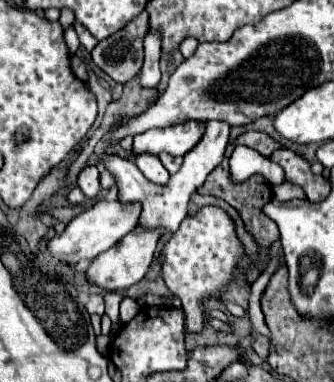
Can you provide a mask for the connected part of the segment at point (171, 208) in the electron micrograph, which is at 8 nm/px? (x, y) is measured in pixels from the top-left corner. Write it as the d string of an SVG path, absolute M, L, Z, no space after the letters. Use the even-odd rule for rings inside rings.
M208 121L206 123L206 133L202 137L202 141L184 155L184 163L178 169L178 173L170 175L166 185L154 185L152 181L148 181L140 169L134 165L132 159L122 159L118 155L102 155L102 163L104 167L116 177L116 185L118 185L118 193L120 193L120 201L122 203L134 203L140 201L142 203L142 215L140 215L140 225L142 229L150 229L150 227L158 227L158 229L168 229L168 231L176 231L182 223L182 219L186 217L186 207L190 201L190 195L206 181L206 177L210 175L210 171L214 167L218 167L222 163L226 145L228 145L228 133L230 133L230 125L228 123L220 123L220 121Z

